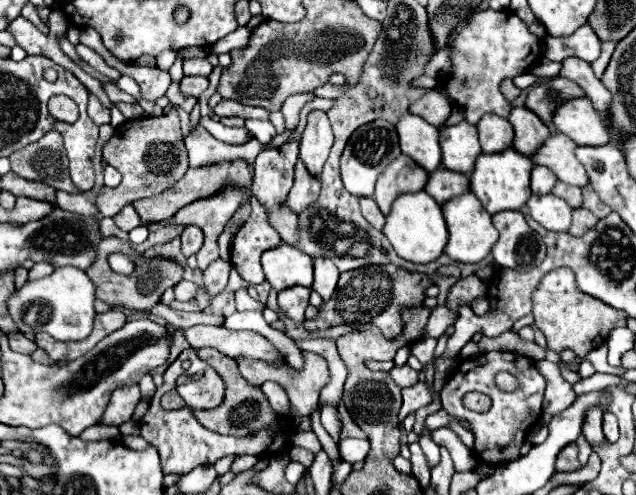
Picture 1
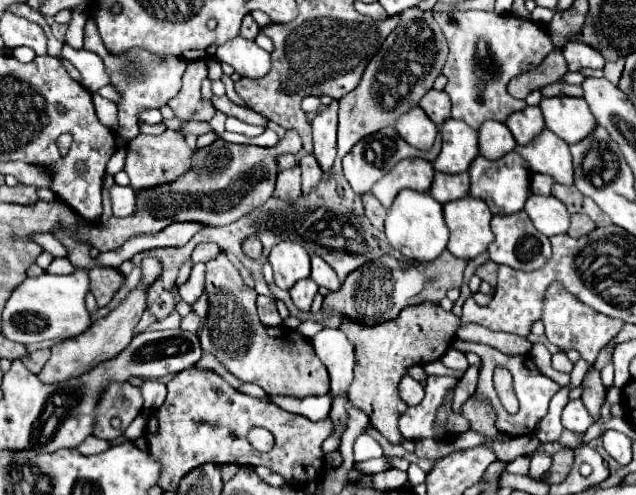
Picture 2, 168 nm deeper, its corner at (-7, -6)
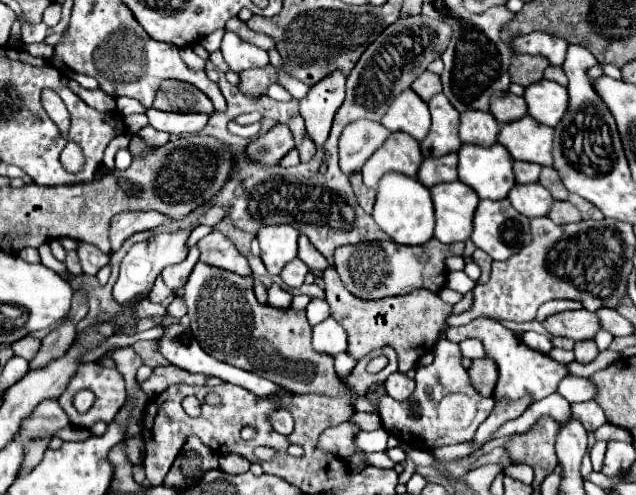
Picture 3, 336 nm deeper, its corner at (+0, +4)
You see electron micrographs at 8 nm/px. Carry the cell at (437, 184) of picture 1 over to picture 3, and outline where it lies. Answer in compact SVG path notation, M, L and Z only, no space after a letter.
M448 153L438 159L424 159L420 169L418 169L418 179L422 185L428 189L438 185L438 183L448 183L458 179L458 155Z

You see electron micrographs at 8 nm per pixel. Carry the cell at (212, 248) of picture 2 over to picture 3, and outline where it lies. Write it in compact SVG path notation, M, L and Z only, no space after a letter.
M212 231L210 235L202 237L198 241L198 249L200 249L200 261L234 271L238 275L250 275L246 257L240 255L238 249L232 245L232 241L224 237L220 231Z

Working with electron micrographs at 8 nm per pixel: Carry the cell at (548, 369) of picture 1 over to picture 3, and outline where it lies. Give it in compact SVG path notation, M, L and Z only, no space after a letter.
M584 401L584 403L572 403L570 405L572 415L584 425L586 431L594 431L606 423L604 411L596 401Z

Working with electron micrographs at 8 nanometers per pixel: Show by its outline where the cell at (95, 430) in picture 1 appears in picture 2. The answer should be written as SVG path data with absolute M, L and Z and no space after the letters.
M87 437L79 447L77 447L78 451L81 453L101 453L101 451L105 451L105 449L109 449L111 445L107 443L107 441L101 441L101 439L97 439L97 437Z

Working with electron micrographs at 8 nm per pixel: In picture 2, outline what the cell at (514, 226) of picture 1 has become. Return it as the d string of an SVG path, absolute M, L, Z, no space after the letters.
M525 211L511 213L511 215L495 215L491 219L491 231L493 231L495 239L489 245L487 253L489 253L491 261L495 261L499 265L509 265L509 267L521 269L521 271L535 271L535 269L543 267L545 261L551 257L549 239L533 227L533 223Z

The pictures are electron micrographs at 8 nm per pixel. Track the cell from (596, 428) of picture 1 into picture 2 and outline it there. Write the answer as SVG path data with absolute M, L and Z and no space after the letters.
M591 367L585 373L585 379L583 379L583 395L581 395L581 401L587 407L587 411L591 413L591 417L599 419L599 411L603 407L603 399L605 399L605 387L601 383L599 371Z

